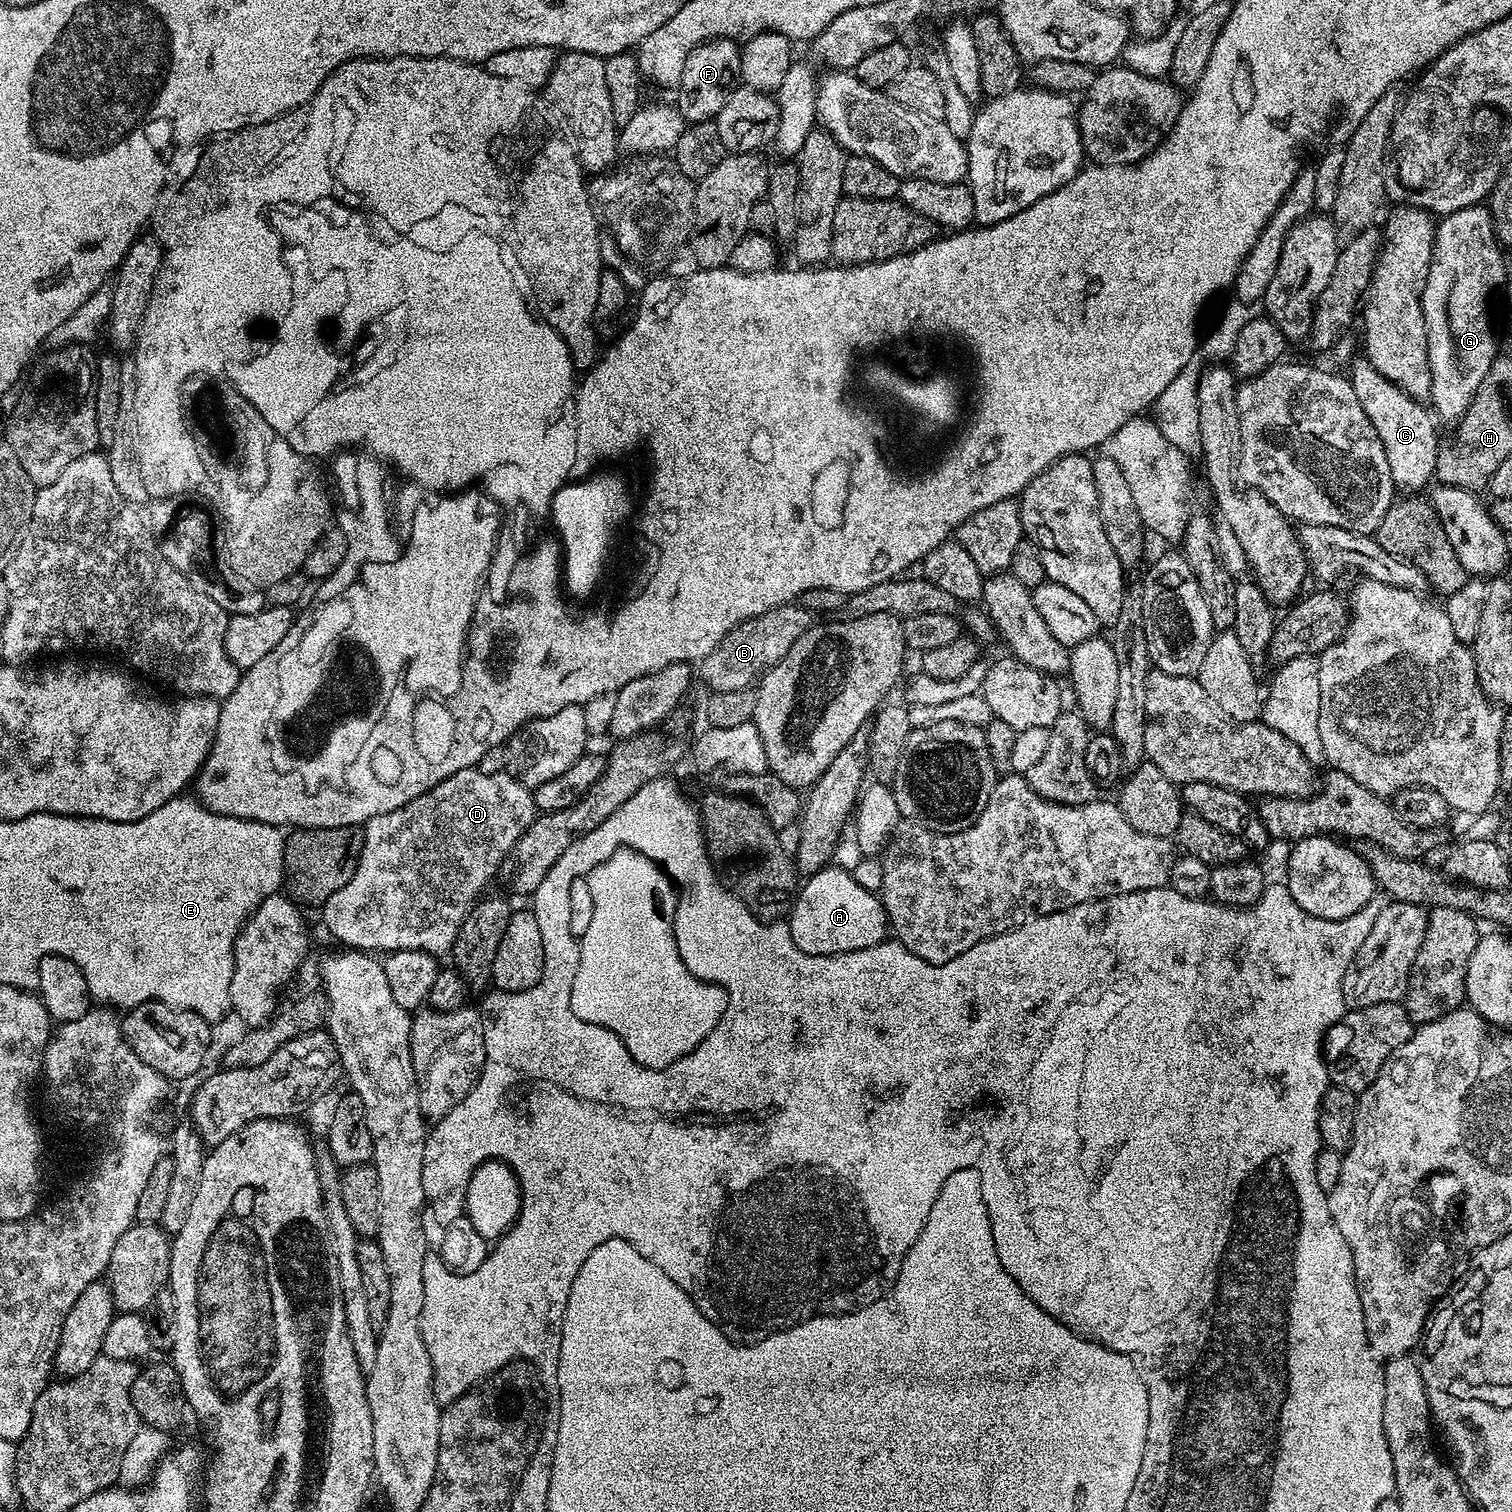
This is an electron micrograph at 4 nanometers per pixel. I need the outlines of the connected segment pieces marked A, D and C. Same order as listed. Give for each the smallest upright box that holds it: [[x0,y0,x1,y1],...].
[[786,866,890,956],[322,766,537,958],[1346,358,1442,494]]

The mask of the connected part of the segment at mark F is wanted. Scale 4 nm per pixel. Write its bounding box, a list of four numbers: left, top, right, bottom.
[674,40,741,124]

